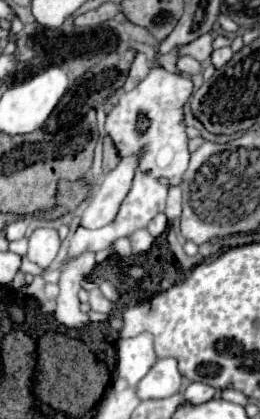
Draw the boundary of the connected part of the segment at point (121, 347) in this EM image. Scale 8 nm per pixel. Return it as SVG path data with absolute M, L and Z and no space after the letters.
M142 333L132 339L120 339L118 343L118 367L122 367L122 379L136 385L150 367L158 361L154 353L152 335Z

